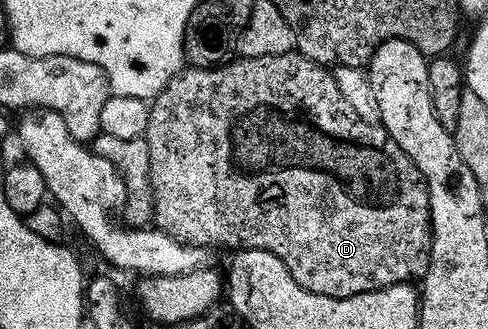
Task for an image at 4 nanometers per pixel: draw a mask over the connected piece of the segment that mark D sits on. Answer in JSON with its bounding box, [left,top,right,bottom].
[146,50,432,296]

